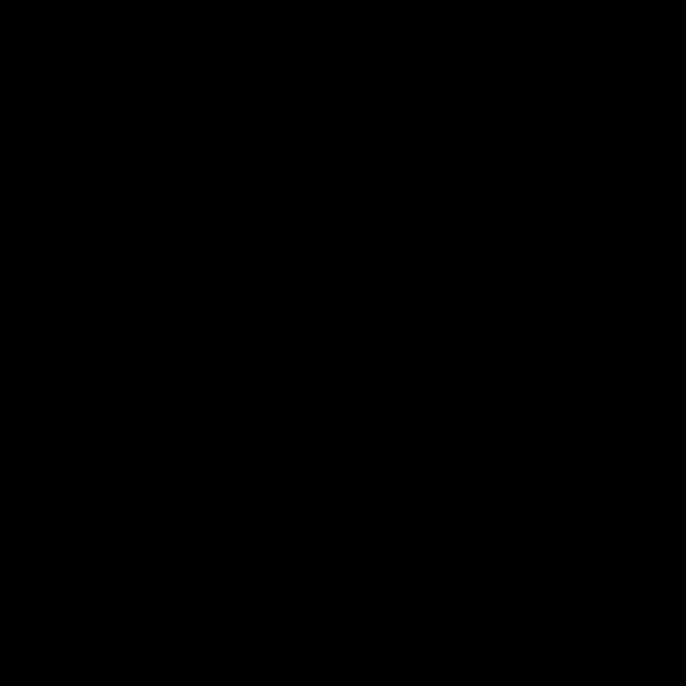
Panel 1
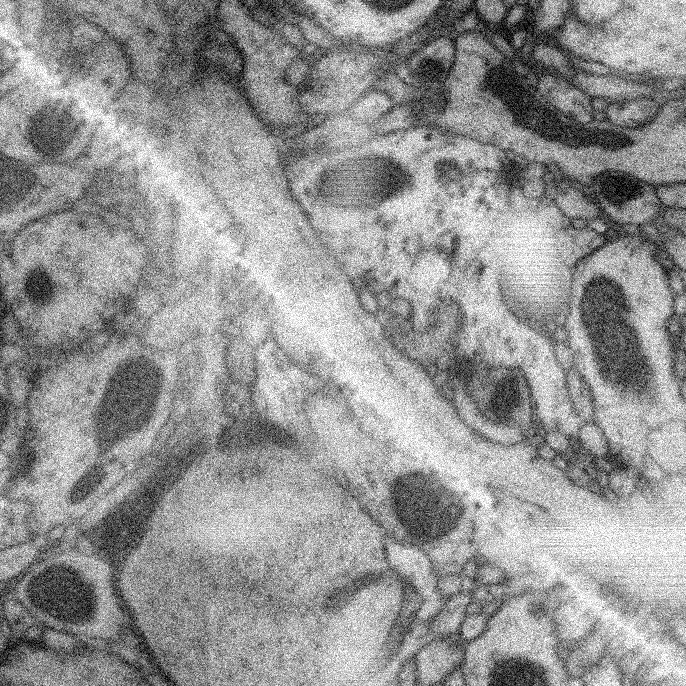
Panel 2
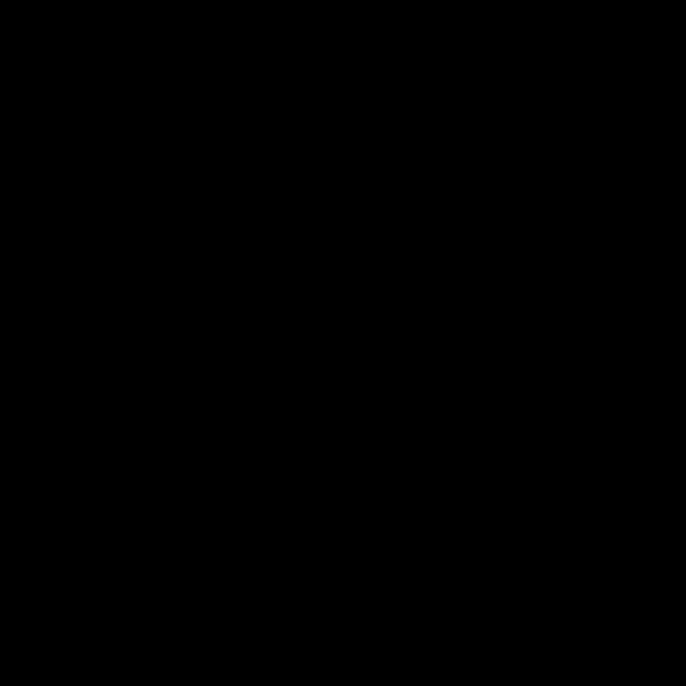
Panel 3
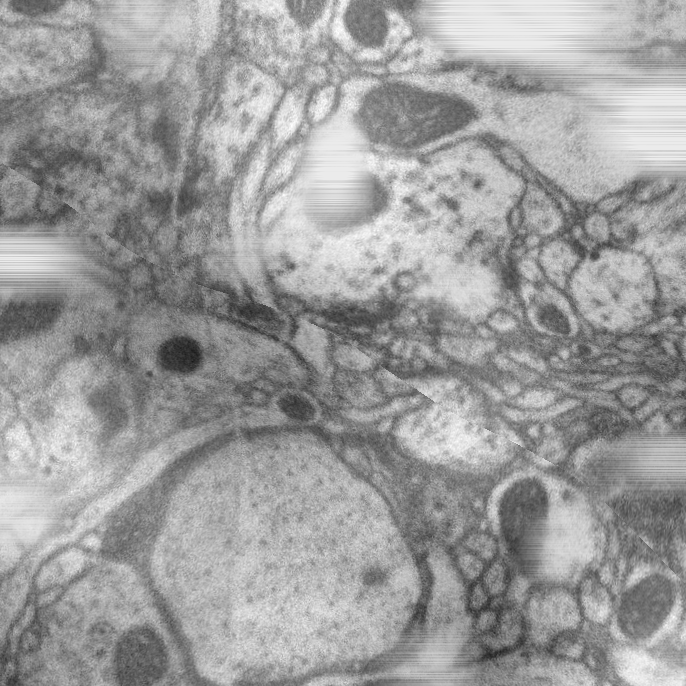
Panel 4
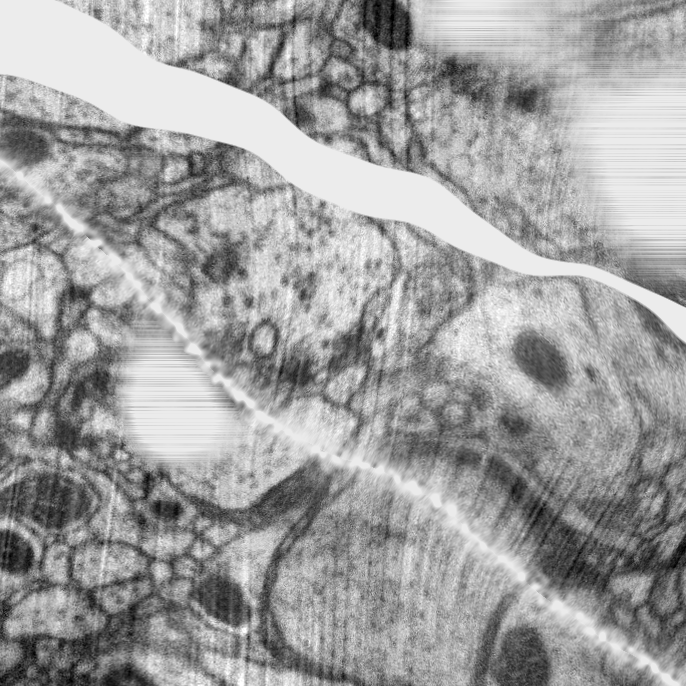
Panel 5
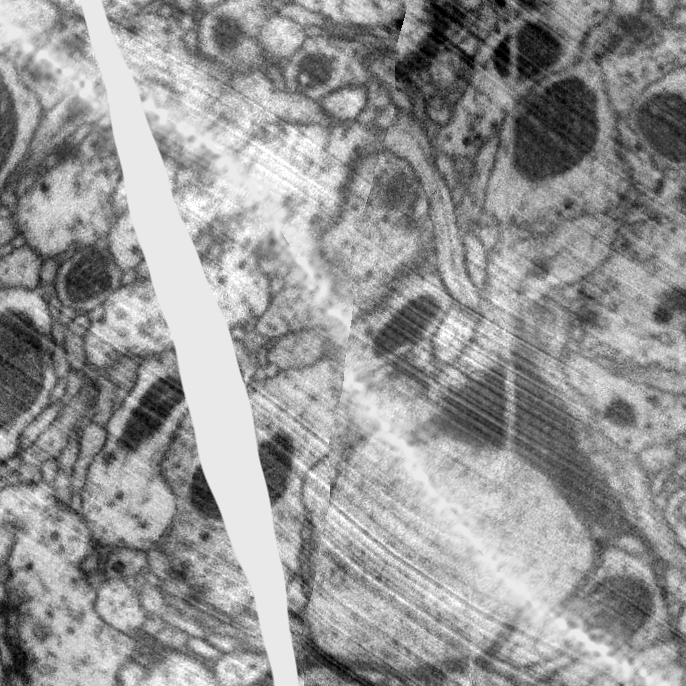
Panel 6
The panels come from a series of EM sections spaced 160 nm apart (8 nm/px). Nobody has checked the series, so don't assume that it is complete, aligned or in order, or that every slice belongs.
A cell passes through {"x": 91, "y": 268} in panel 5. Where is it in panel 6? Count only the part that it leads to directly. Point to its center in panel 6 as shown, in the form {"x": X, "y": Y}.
{"x": 20, "y": 269}

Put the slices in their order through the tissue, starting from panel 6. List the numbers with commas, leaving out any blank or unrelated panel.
6, 2, 4, 5

